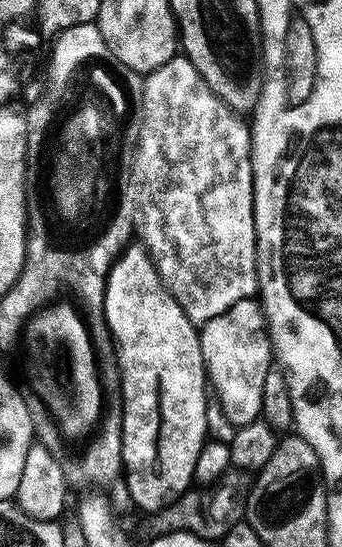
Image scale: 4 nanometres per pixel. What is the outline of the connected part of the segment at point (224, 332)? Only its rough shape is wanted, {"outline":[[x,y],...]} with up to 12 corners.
{"outline":[[262,303],[202,325],[210,387],[236,426],[260,419],[273,367]]}

